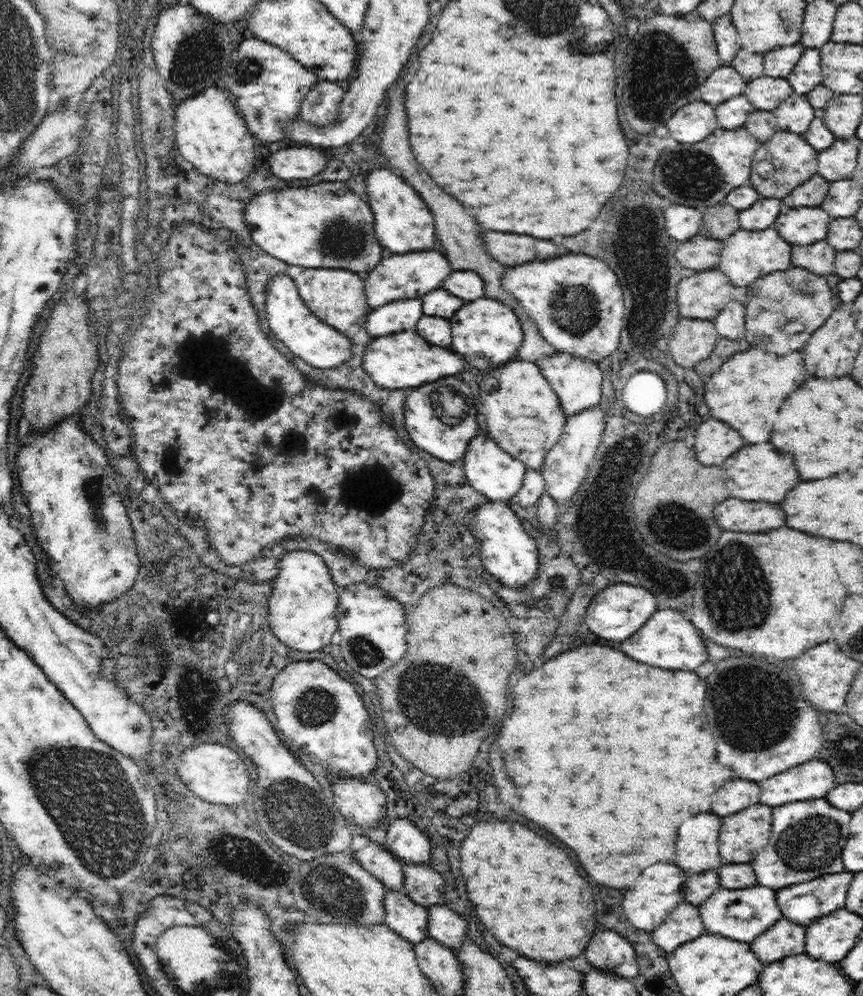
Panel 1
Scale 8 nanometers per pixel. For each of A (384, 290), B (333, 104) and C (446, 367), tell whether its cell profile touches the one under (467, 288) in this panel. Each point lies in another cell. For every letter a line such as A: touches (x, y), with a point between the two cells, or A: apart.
A: touches (446, 278)
B: apart
C: apart

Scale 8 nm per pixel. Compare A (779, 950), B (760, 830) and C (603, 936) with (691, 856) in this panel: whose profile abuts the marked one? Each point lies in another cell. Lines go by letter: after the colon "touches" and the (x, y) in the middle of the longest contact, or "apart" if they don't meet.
A: apart
B: touches (718, 841)
C: apart

